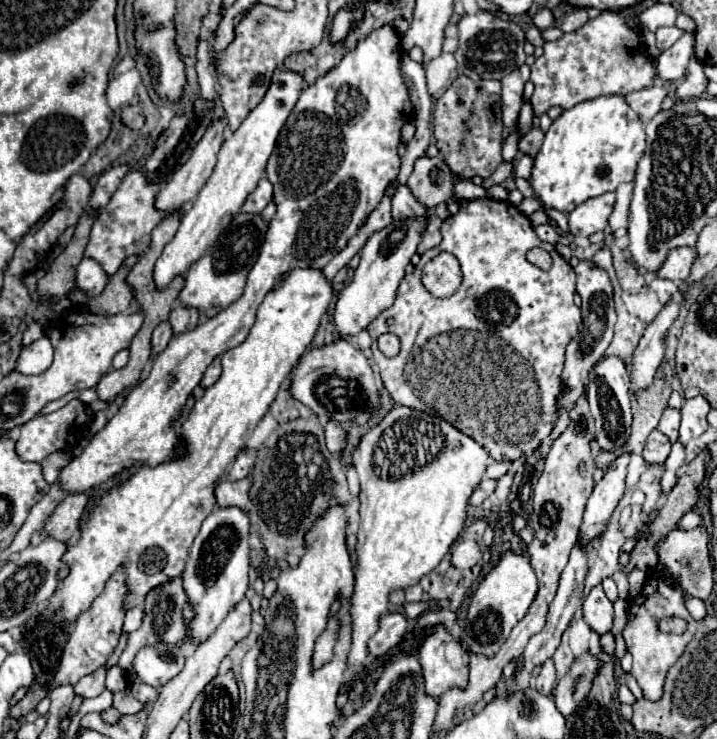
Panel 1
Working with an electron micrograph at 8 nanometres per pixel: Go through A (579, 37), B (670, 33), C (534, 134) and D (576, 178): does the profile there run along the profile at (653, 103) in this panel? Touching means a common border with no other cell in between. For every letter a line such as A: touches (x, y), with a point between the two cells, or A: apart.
A: touches (639, 88)
B: apart
C: apart
D: touches (633, 110)

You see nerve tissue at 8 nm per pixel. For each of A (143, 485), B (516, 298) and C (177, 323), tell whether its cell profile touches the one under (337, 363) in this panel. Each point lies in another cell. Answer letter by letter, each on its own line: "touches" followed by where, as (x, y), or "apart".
A: touches (299, 360)
B: touches (377, 376)
C: apart

